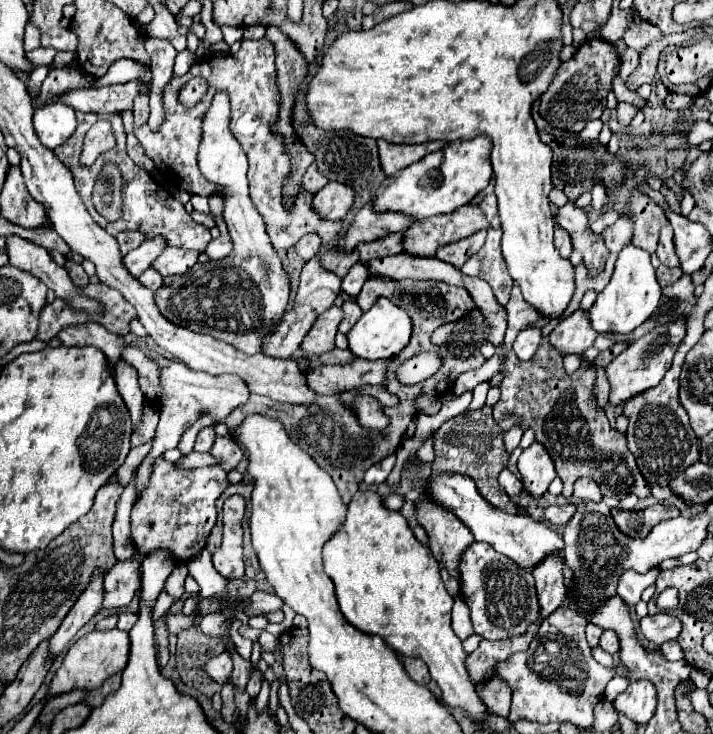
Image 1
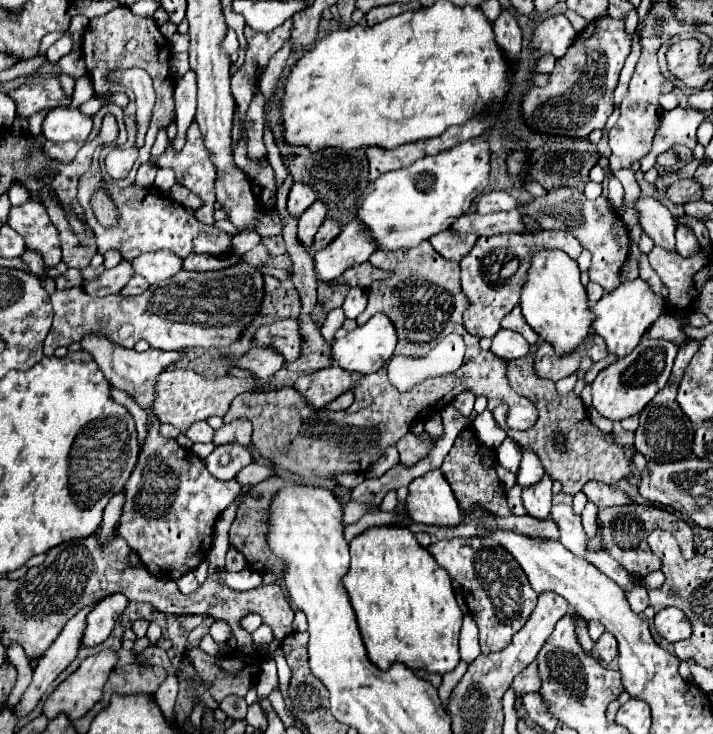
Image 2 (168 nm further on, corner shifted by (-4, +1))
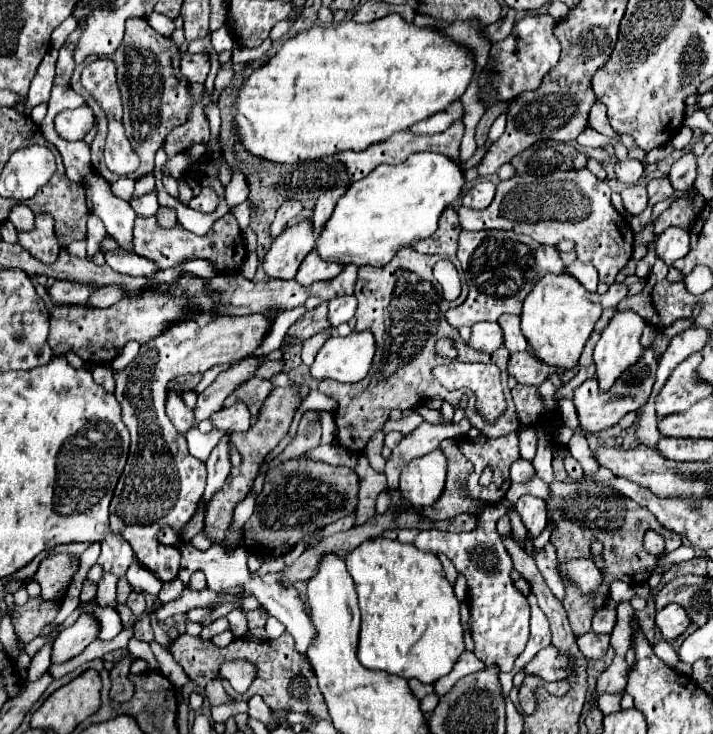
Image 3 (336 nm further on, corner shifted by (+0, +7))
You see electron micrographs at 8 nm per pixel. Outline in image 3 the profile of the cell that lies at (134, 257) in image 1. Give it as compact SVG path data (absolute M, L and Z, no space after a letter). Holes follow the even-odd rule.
M54 281L50 285L50 299L52 303L60 305L84 305L86 299L90 297L94 289L90 285L80 285L80 283L70 283L70 281Z

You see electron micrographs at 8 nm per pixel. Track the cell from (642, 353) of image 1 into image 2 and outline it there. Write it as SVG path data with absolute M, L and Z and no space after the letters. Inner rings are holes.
M644 337L630 355L618 359L616 363L608 365L598 373L598 377L592 383L592 405L612 421L622 421L630 415L638 415L642 407L646 407L646 403L650 403L652 397L668 383L676 353L678 345L674 341L650 341L648 337Z

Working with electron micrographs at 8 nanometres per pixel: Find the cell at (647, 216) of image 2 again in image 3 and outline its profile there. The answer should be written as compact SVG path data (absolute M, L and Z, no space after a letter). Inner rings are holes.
M632 185L632 187L626 187L624 191L620 191L620 197L622 197L622 203L624 203L624 209L632 215L632 213L642 213L644 207L648 205L648 195L646 195L646 189L642 185Z

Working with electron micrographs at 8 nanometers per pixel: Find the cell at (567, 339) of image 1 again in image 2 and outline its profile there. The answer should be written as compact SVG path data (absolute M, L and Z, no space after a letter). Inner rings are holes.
M546 341L536 351L536 371L538 371L538 375L554 379L554 381L574 373L580 367L580 361L582 361L582 355L578 351L572 351L568 355L558 355L556 349Z

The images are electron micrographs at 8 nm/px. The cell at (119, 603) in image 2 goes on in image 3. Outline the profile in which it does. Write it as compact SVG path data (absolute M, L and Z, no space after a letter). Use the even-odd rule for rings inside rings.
M80 617L72 627L66 627L58 639L54 641L54 651L52 651L52 663L66 663L72 657L80 655L92 641L96 639L96 625L92 625L92 617Z

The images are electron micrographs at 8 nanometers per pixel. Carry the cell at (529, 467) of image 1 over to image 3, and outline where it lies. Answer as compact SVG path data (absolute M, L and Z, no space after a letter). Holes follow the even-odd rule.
M524 495L516 503L516 511L518 511L524 527L528 529L528 533L532 537L538 537L544 531L544 527L546 527L546 509L544 509L542 499L536 499L532 495Z

